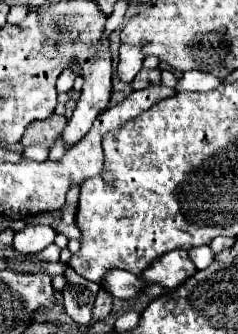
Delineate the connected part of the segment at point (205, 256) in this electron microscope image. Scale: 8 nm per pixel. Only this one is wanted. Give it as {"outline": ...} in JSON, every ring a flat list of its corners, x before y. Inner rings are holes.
{"outline":[[200,246,194,250,188,250,188,254,190,254,190,258,198,270,204,270,206,266,210,266,210,262,214,262,214,256,216,256,210,246]]}

